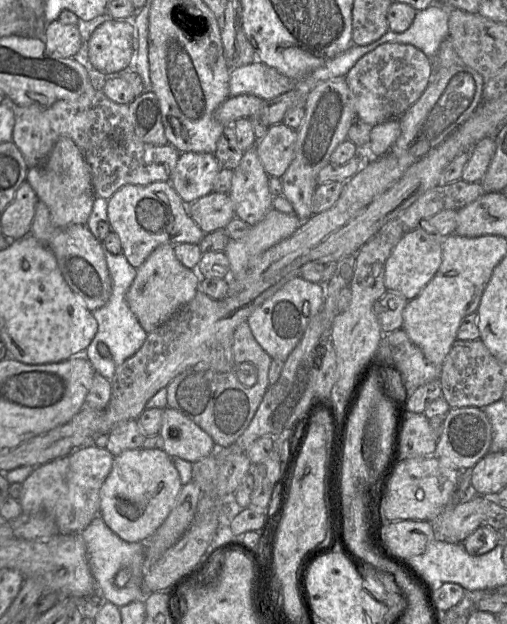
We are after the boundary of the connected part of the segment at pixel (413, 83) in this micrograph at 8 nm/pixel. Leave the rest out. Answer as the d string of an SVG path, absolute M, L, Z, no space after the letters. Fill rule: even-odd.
M385 43L365 54L345 76L359 120L375 126L403 115L424 93L436 66L410 44Z

